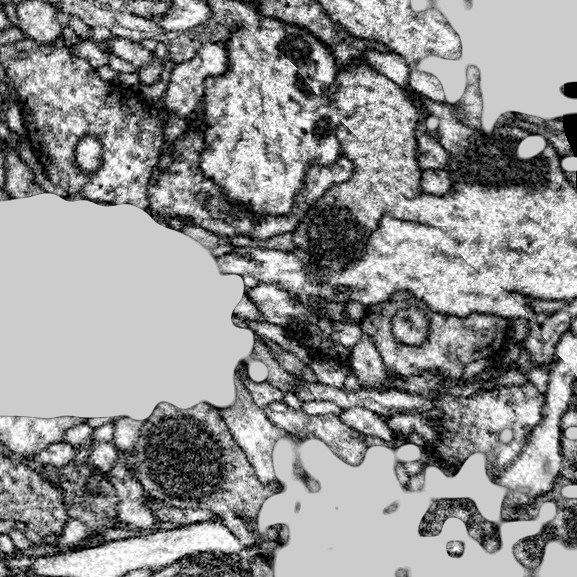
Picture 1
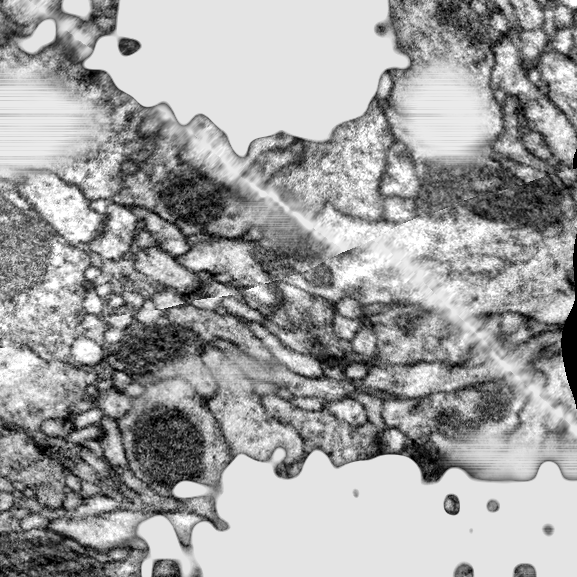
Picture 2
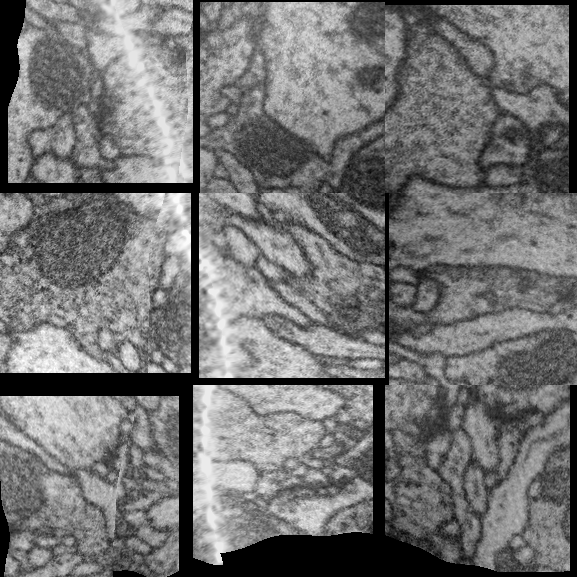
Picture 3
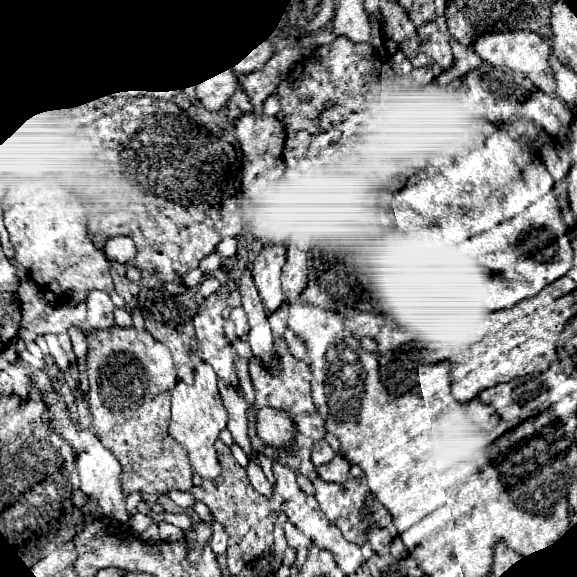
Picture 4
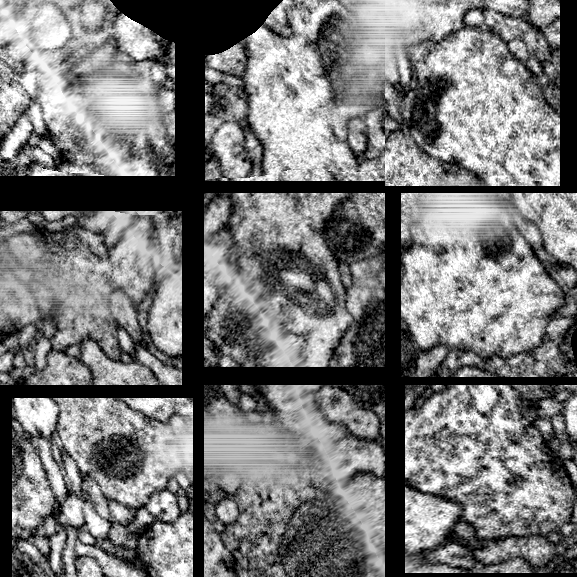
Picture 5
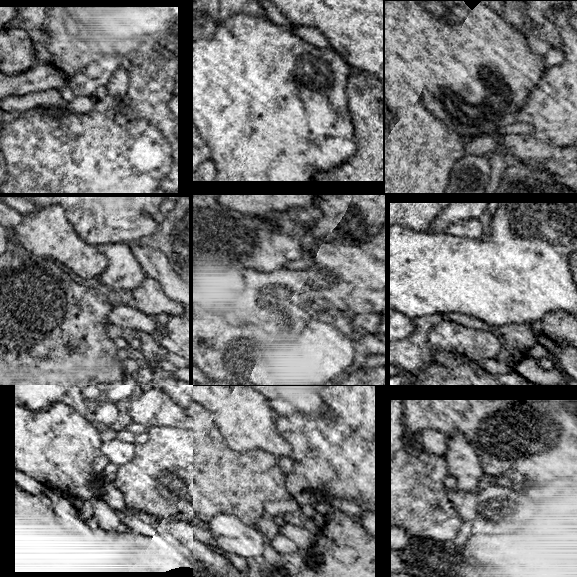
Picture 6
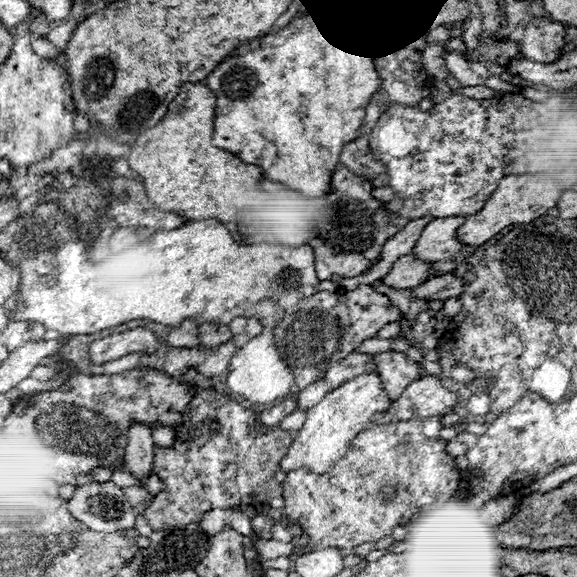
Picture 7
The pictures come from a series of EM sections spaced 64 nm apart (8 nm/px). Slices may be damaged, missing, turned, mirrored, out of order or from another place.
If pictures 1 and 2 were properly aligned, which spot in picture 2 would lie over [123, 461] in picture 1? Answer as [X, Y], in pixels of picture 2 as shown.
[116, 440]

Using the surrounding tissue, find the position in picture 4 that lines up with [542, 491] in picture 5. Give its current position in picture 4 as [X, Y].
[347, 75]

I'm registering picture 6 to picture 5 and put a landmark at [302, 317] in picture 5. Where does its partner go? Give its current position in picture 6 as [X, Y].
[264, 313]

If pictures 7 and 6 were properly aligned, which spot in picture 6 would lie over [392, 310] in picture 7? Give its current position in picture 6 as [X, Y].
[163, 335]

